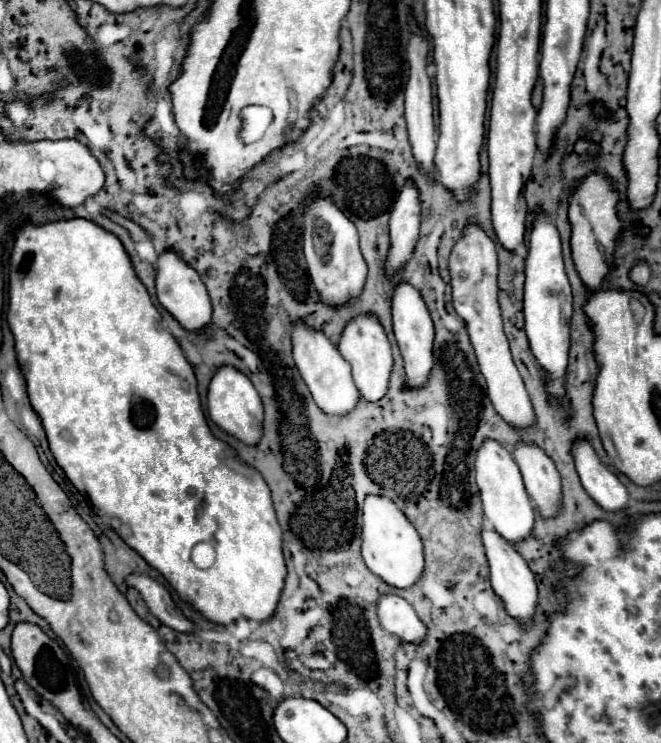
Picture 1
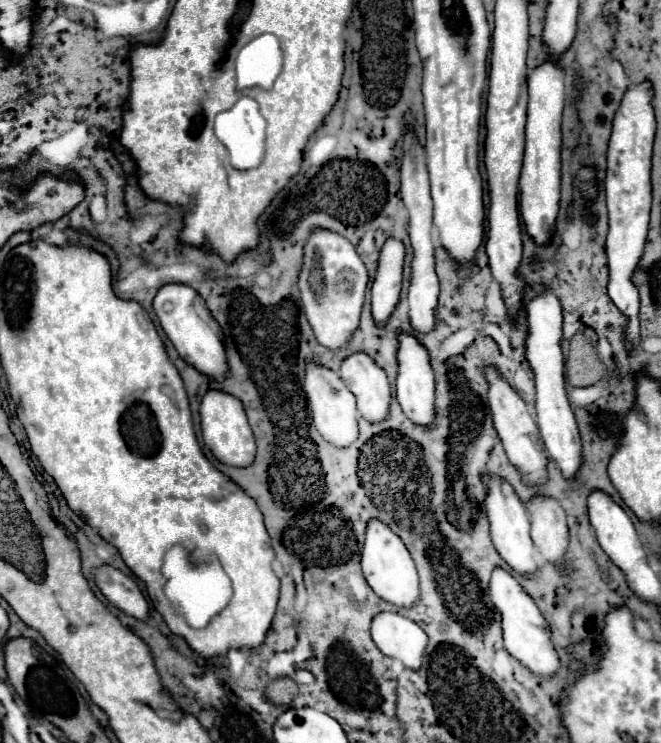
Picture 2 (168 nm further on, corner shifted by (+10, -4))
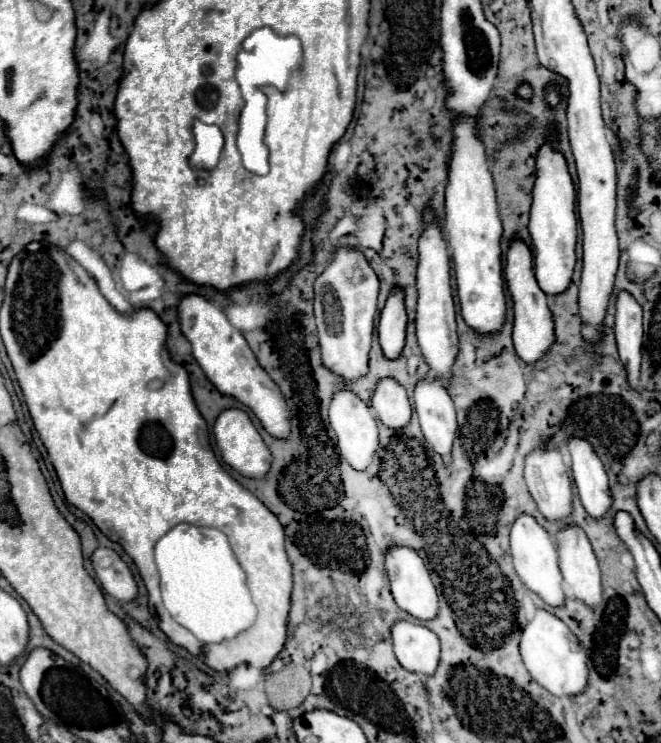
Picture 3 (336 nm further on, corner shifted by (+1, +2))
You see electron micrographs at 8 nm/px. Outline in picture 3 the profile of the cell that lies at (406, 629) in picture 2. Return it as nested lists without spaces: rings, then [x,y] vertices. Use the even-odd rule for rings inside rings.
[[[397,621],[391,627],[393,647],[399,663],[419,675],[433,675],[439,665],[439,639],[437,635],[419,625],[409,621]]]

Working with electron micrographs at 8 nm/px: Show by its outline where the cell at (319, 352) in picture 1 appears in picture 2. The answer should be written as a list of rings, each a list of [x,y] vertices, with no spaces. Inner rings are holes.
[[[316,359],[306,361],[306,375],[304,375],[304,391],[308,397],[308,405],[312,409],[314,425],[320,435],[336,447],[346,447],[354,443],[358,437],[358,411],[356,411],[356,397],[348,391],[344,383],[336,383],[336,371],[320,365]]]

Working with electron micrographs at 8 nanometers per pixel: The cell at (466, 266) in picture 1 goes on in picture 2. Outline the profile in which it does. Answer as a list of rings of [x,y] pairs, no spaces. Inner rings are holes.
[[[494,365],[484,367],[484,375],[488,381],[488,401],[490,401],[490,411],[492,411],[492,421],[498,437],[502,439],[502,445],[506,449],[506,455],[512,465],[516,465],[522,471],[522,479],[526,485],[534,483],[544,483],[546,481],[546,449],[544,441],[540,439],[540,429],[536,421],[532,419],[526,403],[522,397],[500,377],[500,371]]]

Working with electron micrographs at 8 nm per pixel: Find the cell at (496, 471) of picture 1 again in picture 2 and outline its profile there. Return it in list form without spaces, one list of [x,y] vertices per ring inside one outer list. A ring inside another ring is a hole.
[[[484,473],[482,477],[482,485],[486,487],[486,497],[484,497],[484,509],[488,515],[488,523],[490,523],[490,537],[492,543],[496,547],[496,551],[500,553],[500,557],[520,575],[528,575],[532,571],[536,571],[538,563],[534,559],[534,543],[530,539],[530,521],[528,521],[528,513],[524,503],[516,497],[516,491],[512,489],[512,485],[496,475]]]

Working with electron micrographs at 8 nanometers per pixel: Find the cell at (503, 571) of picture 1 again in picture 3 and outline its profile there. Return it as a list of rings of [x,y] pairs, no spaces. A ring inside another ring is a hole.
[[[537,611],[535,619],[527,623],[521,635],[521,655],[531,677],[555,697],[573,697],[585,691],[589,679],[585,649],[581,647],[579,639],[571,633],[571,629],[553,613]]]

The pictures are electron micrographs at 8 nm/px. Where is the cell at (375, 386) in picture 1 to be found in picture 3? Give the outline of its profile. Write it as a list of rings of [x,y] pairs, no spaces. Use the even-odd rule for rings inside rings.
[[[383,379],[371,399],[379,421],[395,431],[403,429],[411,421],[411,403],[407,391],[395,379]]]

